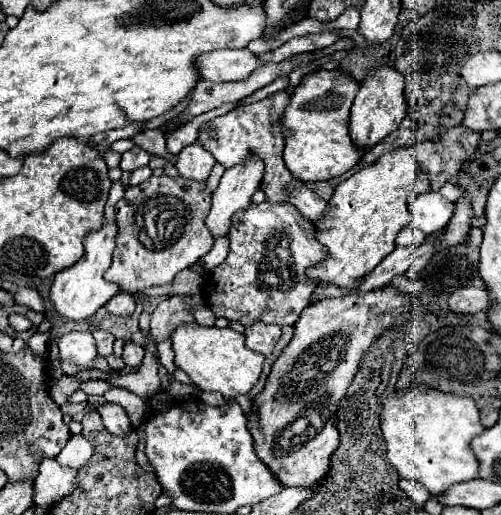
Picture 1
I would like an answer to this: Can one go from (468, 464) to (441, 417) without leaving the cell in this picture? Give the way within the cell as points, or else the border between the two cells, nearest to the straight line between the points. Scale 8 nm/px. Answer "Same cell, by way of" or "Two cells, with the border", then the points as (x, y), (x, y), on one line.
Same cell, by way of (455, 443)

